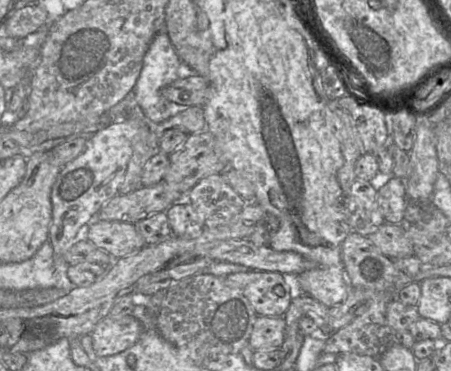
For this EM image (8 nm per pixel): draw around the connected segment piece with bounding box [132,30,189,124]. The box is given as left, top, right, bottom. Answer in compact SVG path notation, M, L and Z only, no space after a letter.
M165 30L157 33L152 39L148 50L143 57L142 68L137 78L133 93L138 104L138 115L150 124L159 124L171 116L189 107L167 101L161 95L166 85L179 78L179 60Z

